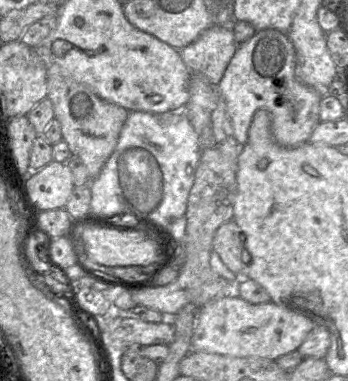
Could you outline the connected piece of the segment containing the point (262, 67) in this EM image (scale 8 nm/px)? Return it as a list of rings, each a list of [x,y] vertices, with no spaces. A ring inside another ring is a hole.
[[[277,29],[257,31],[238,48],[231,59],[223,78],[217,85],[219,97],[224,102],[234,137],[240,147],[248,141],[248,131],[257,110],[266,110],[270,115],[271,134],[281,146],[295,147],[309,141],[319,120],[322,94],[315,88],[300,81],[296,75],[296,51],[289,37]]]

